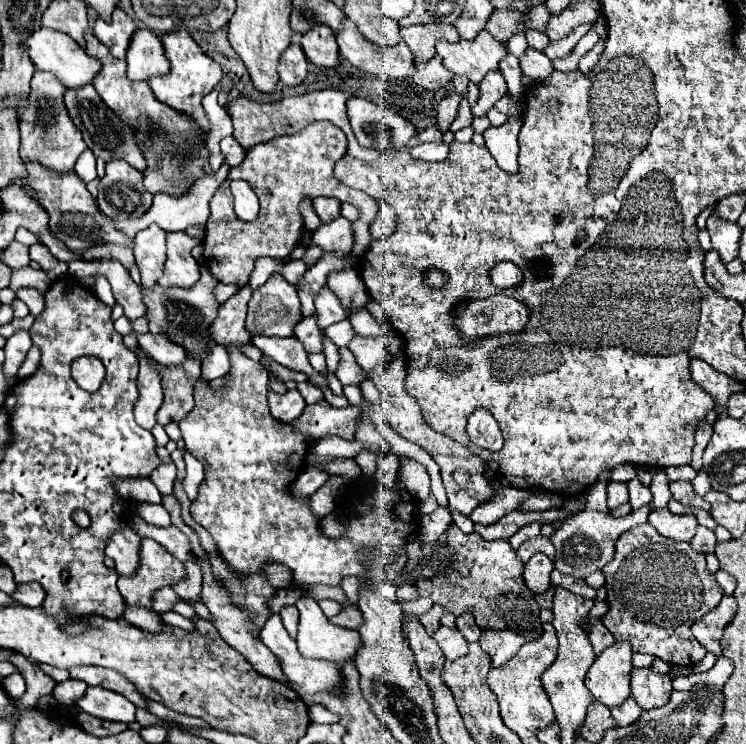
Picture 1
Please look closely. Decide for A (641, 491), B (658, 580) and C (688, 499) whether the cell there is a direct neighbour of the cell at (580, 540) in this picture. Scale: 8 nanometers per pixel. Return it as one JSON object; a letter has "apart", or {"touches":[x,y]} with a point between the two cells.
{"A":{"touches":[648,504]},"B":{"touches":[617,540]},"C":{"touches":[669,489]}}

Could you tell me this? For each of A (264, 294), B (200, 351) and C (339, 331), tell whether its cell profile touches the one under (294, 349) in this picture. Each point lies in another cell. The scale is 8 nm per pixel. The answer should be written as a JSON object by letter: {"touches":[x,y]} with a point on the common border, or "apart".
{"A":{"touches":[272,335]},"B":"apart","C":"apart"}

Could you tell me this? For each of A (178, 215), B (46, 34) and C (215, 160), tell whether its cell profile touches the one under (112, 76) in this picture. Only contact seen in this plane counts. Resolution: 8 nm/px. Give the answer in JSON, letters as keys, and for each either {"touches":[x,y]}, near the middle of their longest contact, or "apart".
{"A":{"touches":[187,188]},"B":{"touches":[97,59]},"C":{"touches":[208,158]}}

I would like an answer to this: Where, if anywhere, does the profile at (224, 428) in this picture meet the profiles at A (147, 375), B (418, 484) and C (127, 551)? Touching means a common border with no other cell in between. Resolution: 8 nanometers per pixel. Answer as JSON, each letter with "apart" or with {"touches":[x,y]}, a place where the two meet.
{"A":"apart","B":{"touches":[406,489]},"C":"apart"}

